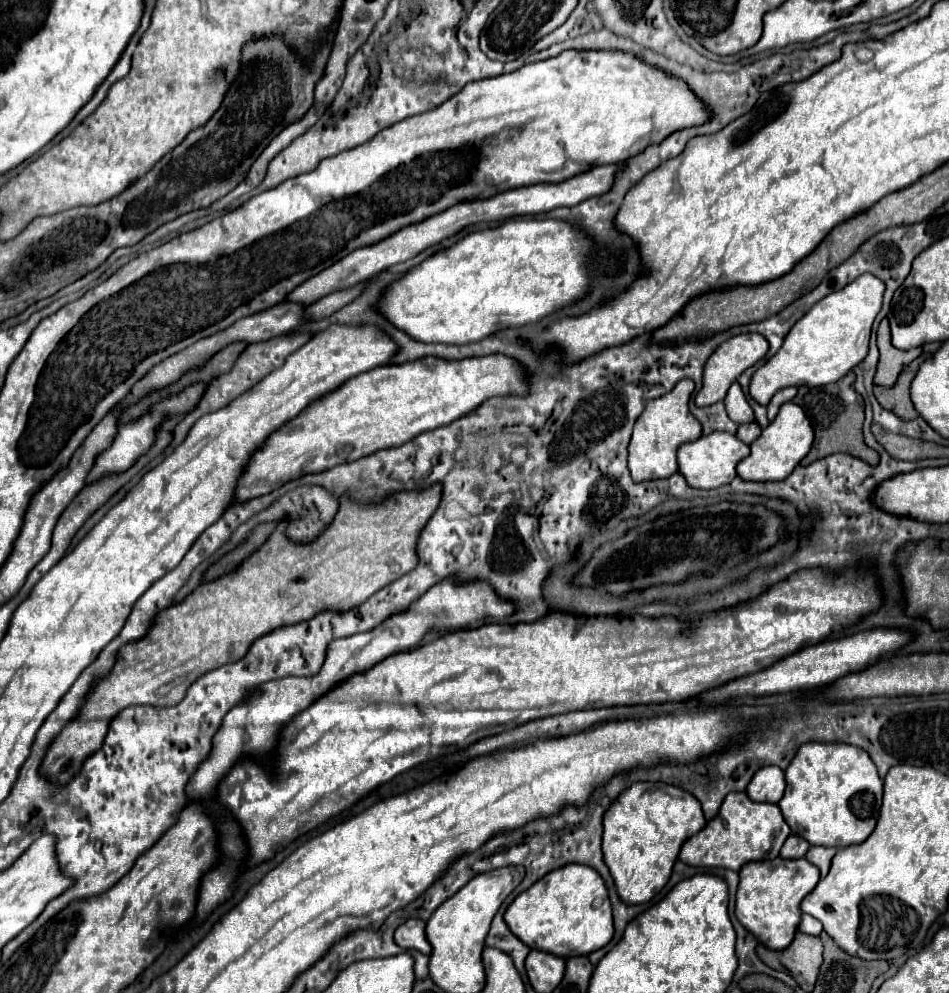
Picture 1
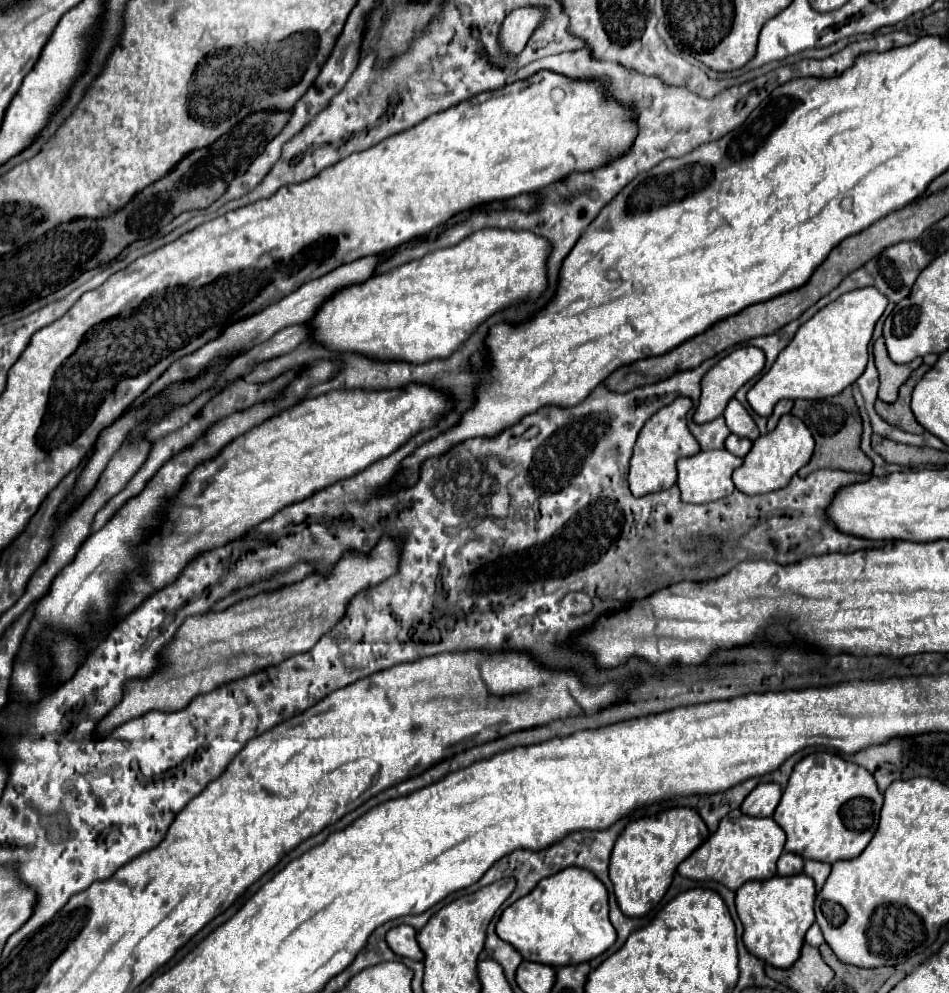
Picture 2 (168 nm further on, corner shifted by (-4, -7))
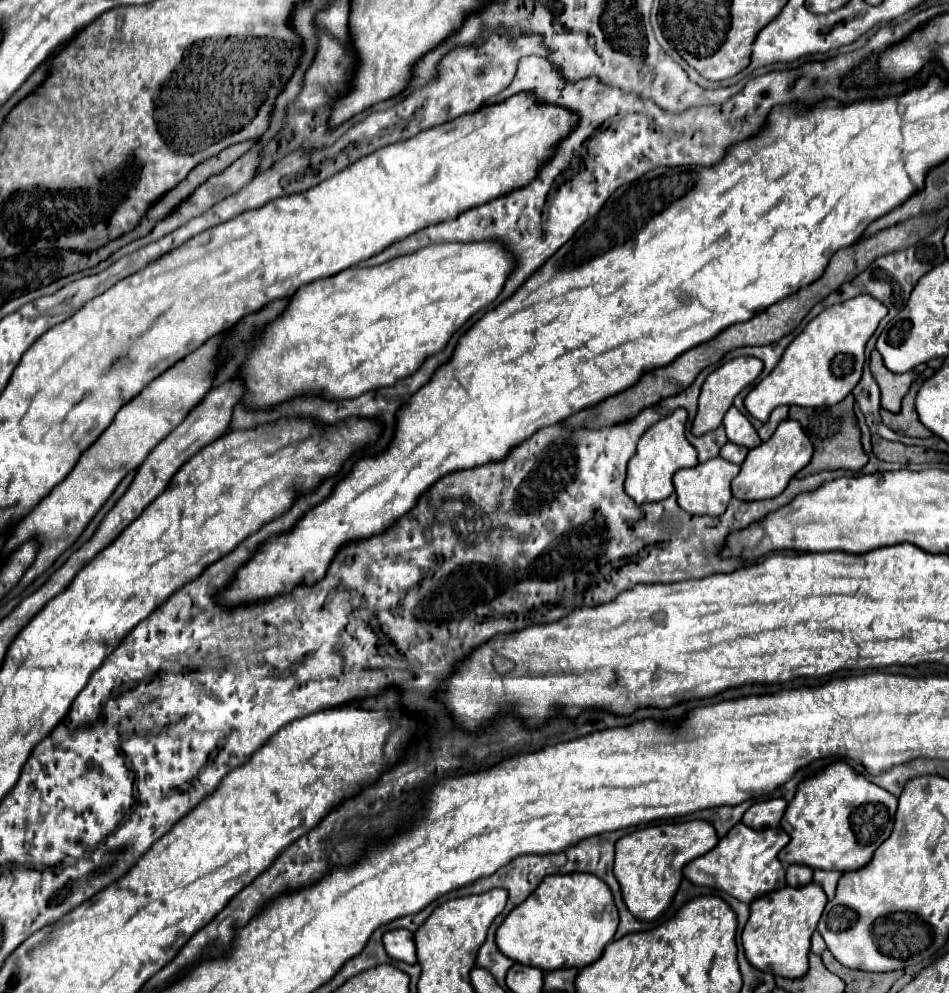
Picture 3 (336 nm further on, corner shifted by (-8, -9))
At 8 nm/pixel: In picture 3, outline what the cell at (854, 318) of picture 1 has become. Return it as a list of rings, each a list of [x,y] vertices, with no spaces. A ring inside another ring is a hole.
[[[858,295],[824,309],[786,347],[778,367],[746,395],[748,413],[766,423],[772,409],[780,405],[830,407],[840,403],[858,385],[864,369],[864,347],[886,313],[888,307],[872,295]]]

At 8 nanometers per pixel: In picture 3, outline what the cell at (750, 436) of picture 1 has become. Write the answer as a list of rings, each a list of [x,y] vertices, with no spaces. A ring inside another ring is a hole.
[[[726,443],[720,451],[720,457],[728,459],[732,463],[738,463],[738,465],[746,459],[746,455],[748,455],[748,449],[742,447],[742,445],[736,445],[736,443]]]

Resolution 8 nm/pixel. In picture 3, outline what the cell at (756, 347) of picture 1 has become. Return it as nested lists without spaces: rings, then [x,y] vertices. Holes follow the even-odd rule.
[[[736,357],[728,363],[724,363],[722,367],[718,367],[716,371],[712,371],[708,375],[708,379],[702,385],[702,393],[700,393],[700,407],[698,407],[698,415],[692,423],[692,433],[694,435],[704,435],[706,431],[712,431],[716,427],[722,425],[722,419],[726,415],[726,411],[732,407],[734,397],[748,385],[752,385],[756,381],[756,377],[762,373],[764,363],[760,359],[754,357]]]

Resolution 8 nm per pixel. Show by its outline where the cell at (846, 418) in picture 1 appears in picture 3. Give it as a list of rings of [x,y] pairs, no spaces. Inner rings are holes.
[[[848,395],[838,405],[832,407],[820,407],[820,409],[808,409],[808,407],[790,407],[790,419],[798,421],[802,429],[808,433],[812,445],[814,445],[814,457],[812,461],[796,475],[808,477],[826,469],[848,469],[848,471],[860,471],[868,463],[868,455],[862,451],[860,443],[860,427],[856,423],[854,415],[854,395]]]

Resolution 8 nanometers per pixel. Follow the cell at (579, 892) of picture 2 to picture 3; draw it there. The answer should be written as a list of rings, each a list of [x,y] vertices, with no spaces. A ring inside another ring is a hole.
[[[592,873],[548,875],[538,889],[518,905],[498,927],[496,943],[510,959],[554,971],[592,965],[604,953],[618,929],[618,911],[608,885]]]

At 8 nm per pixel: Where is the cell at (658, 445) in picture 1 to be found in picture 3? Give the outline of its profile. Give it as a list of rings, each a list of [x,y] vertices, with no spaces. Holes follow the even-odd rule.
[[[676,409],[672,415],[660,419],[652,425],[638,441],[636,455],[628,461],[628,477],[624,483],[626,493],[640,505],[650,501],[662,501],[674,493],[672,477],[682,467],[694,467],[698,463],[698,455],[694,447],[686,439],[686,419],[688,413],[684,409]]]

